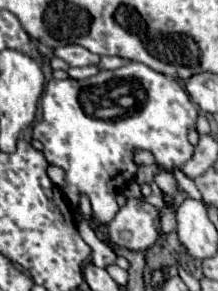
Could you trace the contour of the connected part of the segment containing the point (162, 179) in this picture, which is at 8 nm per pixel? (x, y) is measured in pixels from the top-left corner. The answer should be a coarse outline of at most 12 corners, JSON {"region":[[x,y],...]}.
{"region":[[161,172],[155,182],[165,192],[165,198],[171,200],[177,192],[177,182],[173,174]]}

